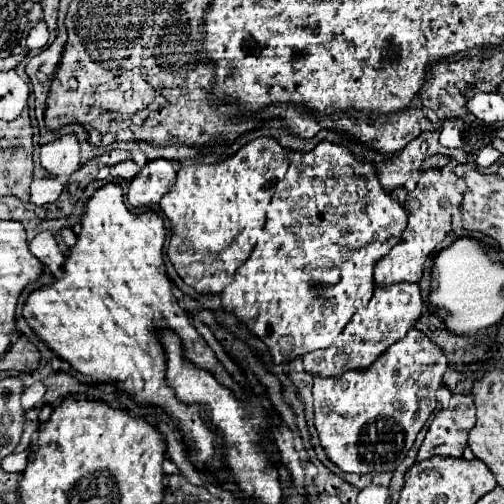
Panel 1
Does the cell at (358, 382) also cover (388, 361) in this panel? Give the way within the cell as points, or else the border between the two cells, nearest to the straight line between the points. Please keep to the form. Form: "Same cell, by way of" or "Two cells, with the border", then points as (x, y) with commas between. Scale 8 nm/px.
Same cell, by way of (374, 392)

